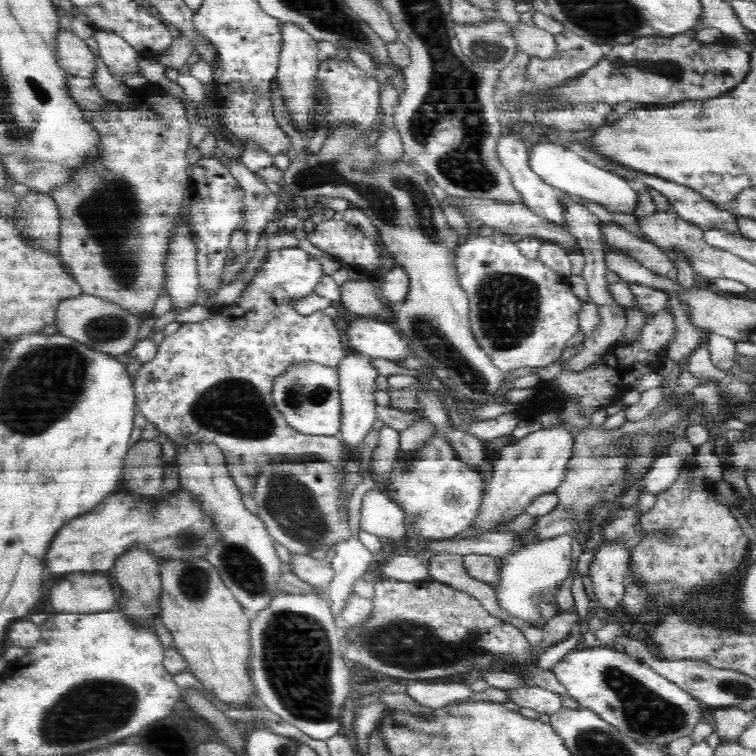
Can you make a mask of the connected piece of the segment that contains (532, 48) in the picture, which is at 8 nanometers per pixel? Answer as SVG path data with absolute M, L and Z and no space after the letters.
M519 22L511 28L512 37L518 41L518 50L530 56L542 57L544 60L552 60L556 53L556 40L554 35L536 25Z

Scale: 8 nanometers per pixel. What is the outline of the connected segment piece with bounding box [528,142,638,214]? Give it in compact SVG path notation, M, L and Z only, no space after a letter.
M556 142L536 143L532 146L532 152L528 156L528 164L548 185L601 204L609 212L633 214L638 207L638 187L590 161L574 147L565 147Z

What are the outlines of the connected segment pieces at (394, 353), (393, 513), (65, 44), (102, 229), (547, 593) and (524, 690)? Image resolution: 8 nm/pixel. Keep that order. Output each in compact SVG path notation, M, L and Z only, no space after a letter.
M354 316L346 328L348 342L370 358L385 358L398 362L409 356L409 346L392 324L373 318Z
M370 488L362 498L360 529L398 541L407 534L407 517L401 505L385 492Z
M62 30L58 38L58 60L62 69L72 77L90 79L96 74L96 56L72 31Z
M158 84L131 89L132 108L119 108L107 102L104 111L86 112L100 135L100 150L94 162L75 171L72 181L52 190L60 217L59 254L72 269L72 276L82 292L121 306L134 316L153 317L155 301L164 291L165 256L169 236L177 216L186 206L190 164L186 150L190 144L190 121L182 99L168 94Z
M574 534L560 535L552 540L534 541L503 560L501 567L501 584L496 588L500 607L510 615L529 623L537 623L541 617L538 604L544 599L558 605L555 594L571 573L572 541Z
M532 685L507 690L507 695L519 708L532 708L540 714L551 715L563 707L561 695Z

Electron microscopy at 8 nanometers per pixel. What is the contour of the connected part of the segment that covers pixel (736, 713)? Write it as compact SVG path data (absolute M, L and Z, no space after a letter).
M737 706L713 709L711 721L720 740L734 742L739 740L746 726L750 726L755 719L753 711L744 711Z

